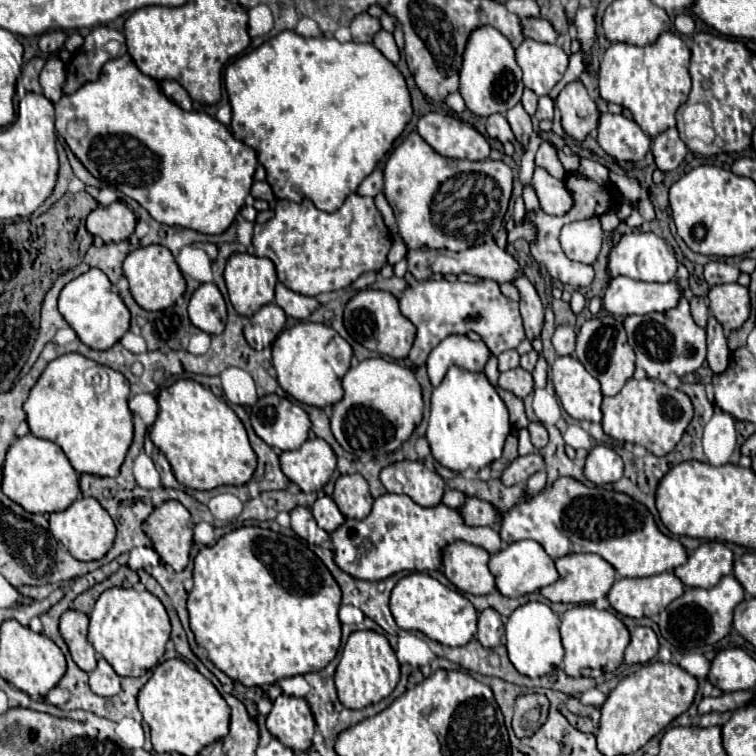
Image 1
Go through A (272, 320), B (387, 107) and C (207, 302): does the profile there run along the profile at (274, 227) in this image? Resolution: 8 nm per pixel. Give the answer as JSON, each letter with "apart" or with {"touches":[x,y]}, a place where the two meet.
{"A":"apart","B":{"touches":[314,204]},"C":"apart"}

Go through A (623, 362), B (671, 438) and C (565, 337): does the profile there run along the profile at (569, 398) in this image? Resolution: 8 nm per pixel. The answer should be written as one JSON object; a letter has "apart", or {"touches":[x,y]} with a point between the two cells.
{"A":{"touches":[590,374]},"B":{"touches":[601,410]},"C":{"touches":[565,355]}}

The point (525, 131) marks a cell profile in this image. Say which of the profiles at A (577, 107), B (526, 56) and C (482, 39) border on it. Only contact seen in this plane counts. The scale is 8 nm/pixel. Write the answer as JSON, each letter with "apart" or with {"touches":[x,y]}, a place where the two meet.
{"A":"apart","B":"apart","C":{"touches":[512,107]}}

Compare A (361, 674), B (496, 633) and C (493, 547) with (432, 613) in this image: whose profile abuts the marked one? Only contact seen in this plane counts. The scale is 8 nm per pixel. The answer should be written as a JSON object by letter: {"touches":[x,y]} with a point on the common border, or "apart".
{"A":"apart","B":{"touches":[477,624]},"C":{"touches":[420,571]}}

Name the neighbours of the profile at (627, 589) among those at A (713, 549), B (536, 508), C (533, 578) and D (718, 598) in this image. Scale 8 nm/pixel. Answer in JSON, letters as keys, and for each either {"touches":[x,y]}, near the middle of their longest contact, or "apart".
{"A":{"touches":[679,579]},"B":{"touches":[646,576]},"C":"apart","D":{"touches":[672,601]}}

